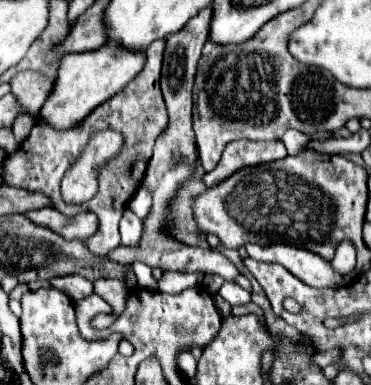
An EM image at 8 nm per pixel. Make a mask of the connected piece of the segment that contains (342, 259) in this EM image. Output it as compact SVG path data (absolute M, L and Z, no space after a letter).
M345 240L345 242L341 242L337 246L337 252L335 252L333 260L331 260L331 266L341 276L355 270L355 248L353 248L353 244L349 240Z

